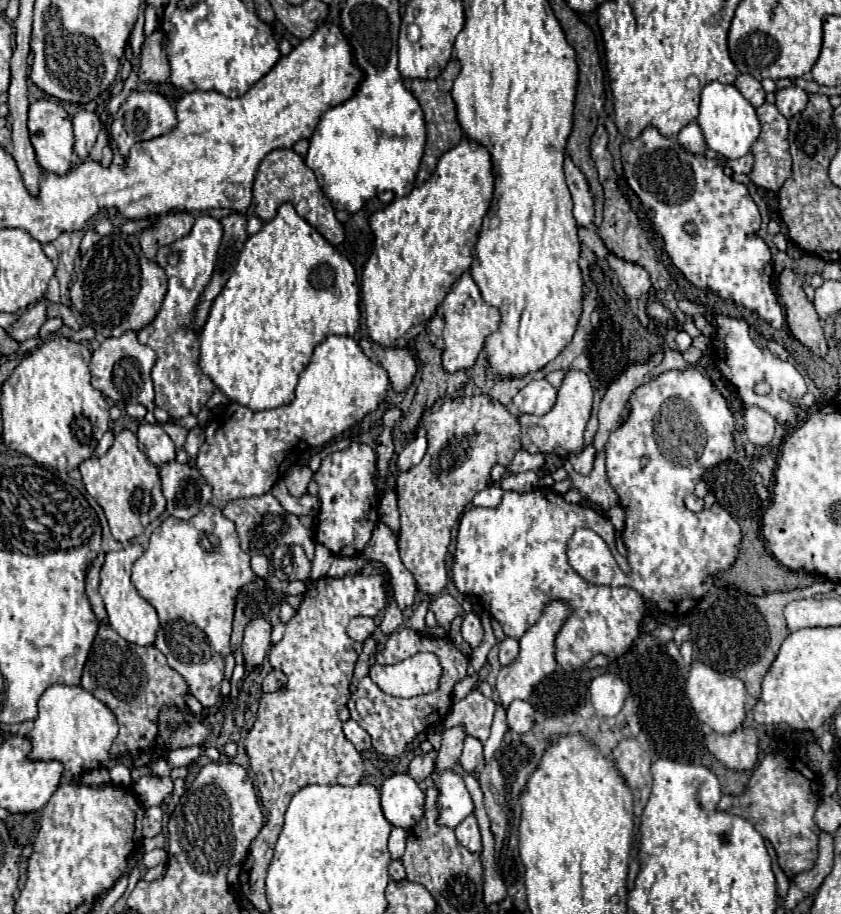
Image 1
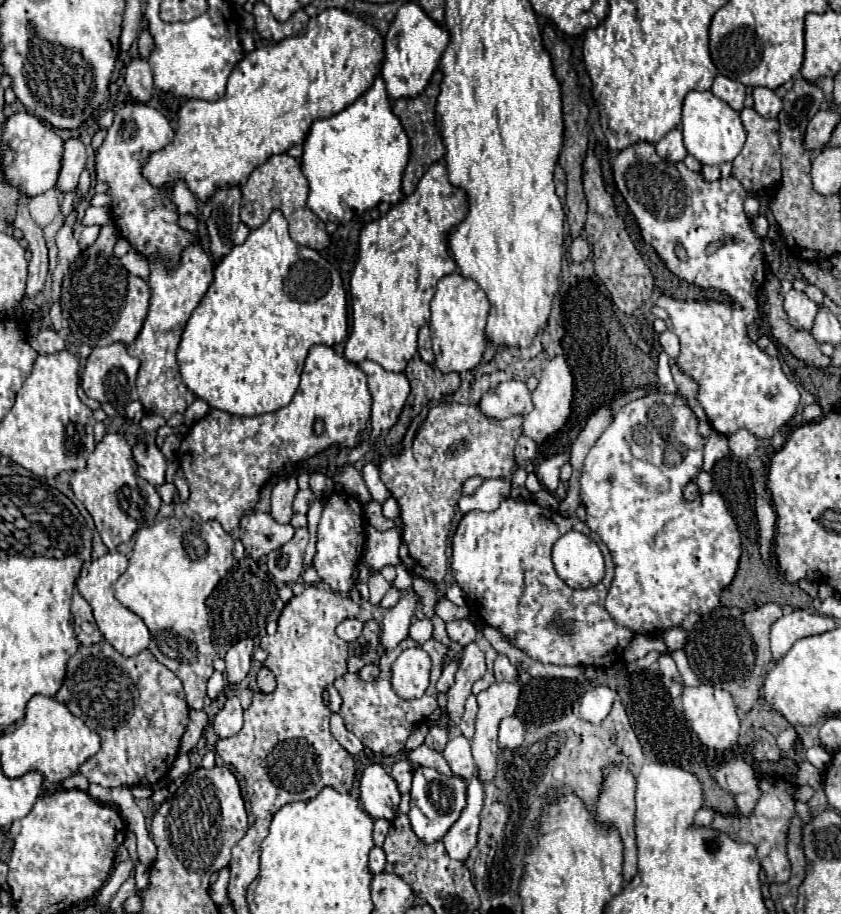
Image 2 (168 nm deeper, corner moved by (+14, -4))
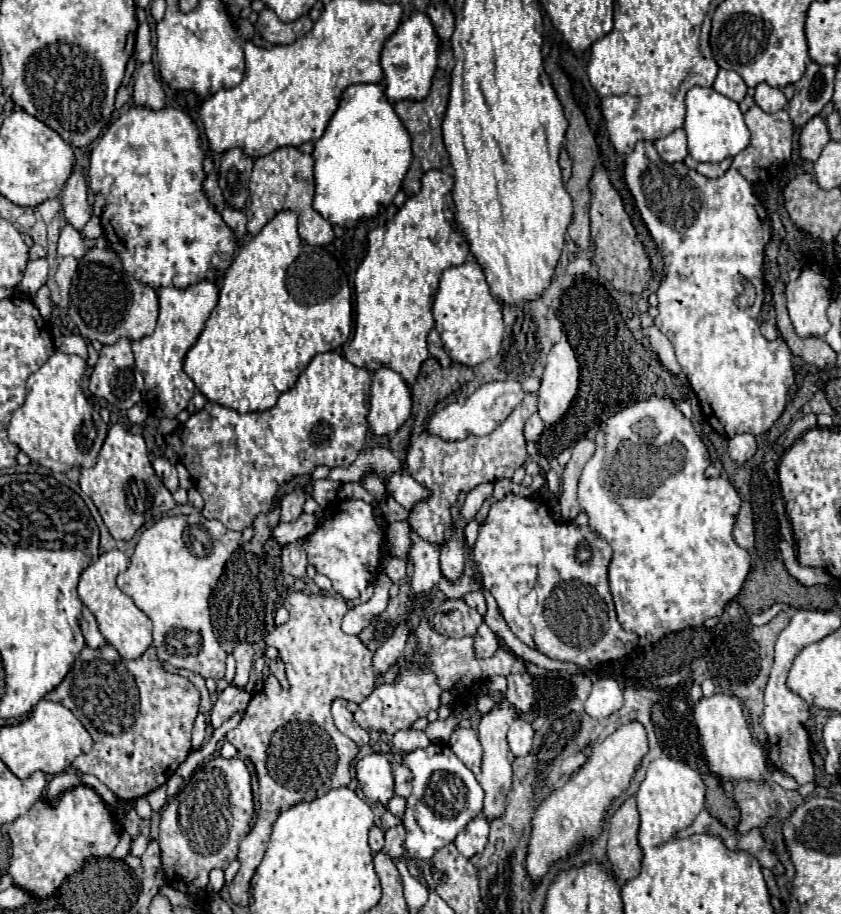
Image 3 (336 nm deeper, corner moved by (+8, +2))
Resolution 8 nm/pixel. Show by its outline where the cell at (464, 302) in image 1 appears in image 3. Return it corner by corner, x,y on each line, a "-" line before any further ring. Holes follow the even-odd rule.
468,260
460,266
452,266
442,272
432,314
444,348
448,350
448,356
454,362
476,366
498,354
504,336
502,304
492,296
484,270
478,262

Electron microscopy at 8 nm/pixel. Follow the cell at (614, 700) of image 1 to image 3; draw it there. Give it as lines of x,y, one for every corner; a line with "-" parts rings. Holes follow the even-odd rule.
600,678
594,682
588,700
584,702
586,712
592,718
608,718
624,704
622,690
614,678

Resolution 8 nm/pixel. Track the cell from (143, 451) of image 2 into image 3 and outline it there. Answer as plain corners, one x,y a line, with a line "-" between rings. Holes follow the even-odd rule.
156,458
152,466
154,466
156,474
160,476
160,480
164,482
164,486
170,492
176,492
178,490
178,472
176,472
176,466
172,466
170,460
166,460
166,458

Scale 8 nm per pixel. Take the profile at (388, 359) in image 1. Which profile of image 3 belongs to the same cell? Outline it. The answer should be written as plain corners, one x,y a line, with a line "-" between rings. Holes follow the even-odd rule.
380,368
372,376
368,424
376,436
396,432
410,418
408,384
390,368

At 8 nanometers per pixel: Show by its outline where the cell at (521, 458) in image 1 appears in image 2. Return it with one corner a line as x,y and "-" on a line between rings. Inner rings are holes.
520,436
518,442
516,442
516,452
514,452
514,460
520,468
526,468
528,462
534,462
534,458
537,455
537,444
534,444
534,440
526,438
526,436

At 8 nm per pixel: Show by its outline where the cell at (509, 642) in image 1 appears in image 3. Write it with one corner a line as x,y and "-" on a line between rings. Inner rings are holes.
528,672
508,676
506,700
520,712
532,712
536,704
536,694
532,688
532,676

